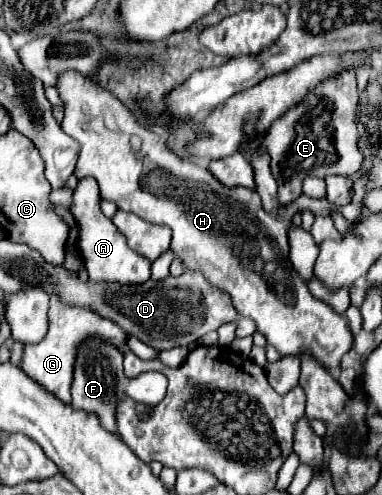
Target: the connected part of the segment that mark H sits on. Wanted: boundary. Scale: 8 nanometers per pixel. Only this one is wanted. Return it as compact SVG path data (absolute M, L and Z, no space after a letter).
M73 70L59 76L57 90L61 100L65 102L65 118L61 128L81 144L79 162L73 172L77 180L93 176L99 182L101 196L115 202L119 210L127 210L149 222L169 226L173 232L173 254L179 256L187 268L199 270L215 288L227 292L237 312L241 316L253 318L257 330L267 338L271 346L277 348L281 356L309 354L327 370L341 368L341 358L353 348L353 334L347 326L347 318L335 314L333 308L323 300L313 298L307 290L307 284L299 278L289 262L287 228L299 208L285 208L279 216L263 212L257 192L247 188L231 190L227 186L221 186L221 182L217 182L209 170L177 156L165 146L165 140L159 134L141 128L135 116L111 92L101 90L93 80L83 78Z

